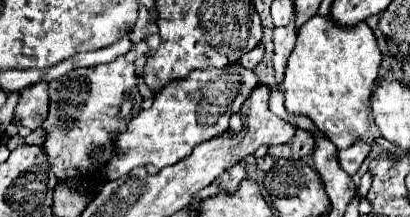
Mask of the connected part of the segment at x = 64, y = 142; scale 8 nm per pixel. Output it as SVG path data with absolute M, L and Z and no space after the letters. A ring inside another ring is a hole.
M142 39L112 63L74 69L62 79L50 83L50 113L44 121L48 137L42 147L46 149L52 171L58 179L68 179L74 173L94 179L98 169L112 157L112 133L124 131L140 113L142 95L136 87L134 61L147 53L148 43Z

